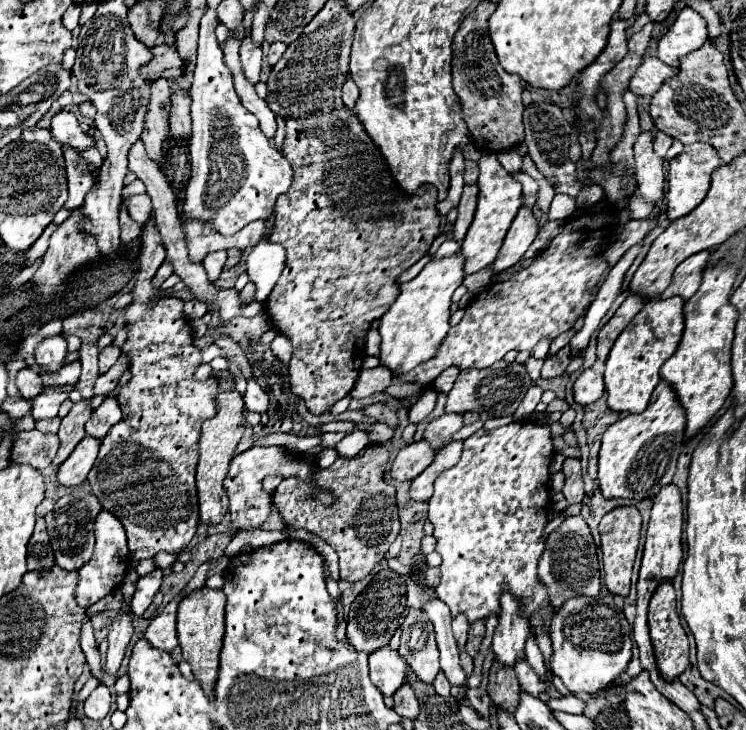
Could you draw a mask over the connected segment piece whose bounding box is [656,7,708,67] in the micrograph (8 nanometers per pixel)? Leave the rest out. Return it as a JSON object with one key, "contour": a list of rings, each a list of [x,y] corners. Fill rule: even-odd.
{"contour":[[[684,7],[678,13],[672,27],[658,41],[656,53],[658,53],[658,59],[662,59],[666,65],[678,67],[680,57],[698,49],[706,41],[708,41],[706,21],[692,7]]]}

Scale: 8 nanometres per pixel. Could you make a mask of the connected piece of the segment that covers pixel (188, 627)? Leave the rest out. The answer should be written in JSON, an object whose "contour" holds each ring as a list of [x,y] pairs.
{"contour":[[[202,587],[184,597],[184,601],[178,607],[178,641],[182,647],[182,657],[190,663],[192,673],[208,699],[212,699],[212,691],[216,687],[216,677],[220,669],[220,649],[224,639],[224,605],[226,595],[222,589]]]}

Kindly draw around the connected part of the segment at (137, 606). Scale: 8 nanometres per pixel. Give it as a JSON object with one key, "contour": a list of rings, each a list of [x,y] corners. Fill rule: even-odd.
{"contour":[[[154,569],[152,573],[138,579],[136,593],[130,603],[130,609],[134,615],[142,615],[146,611],[146,607],[152,603],[154,595],[156,595],[156,591],[160,589],[160,583],[162,583],[162,569]]]}

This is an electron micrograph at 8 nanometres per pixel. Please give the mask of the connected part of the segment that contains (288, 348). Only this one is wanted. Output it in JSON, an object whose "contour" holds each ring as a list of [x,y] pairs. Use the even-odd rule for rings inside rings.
{"contour":[[[278,333],[276,339],[272,341],[270,349],[272,349],[274,357],[276,357],[282,365],[288,365],[288,363],[290,363],[290,357],[292,357],[292,343],[290,343],[284,335]]]}

